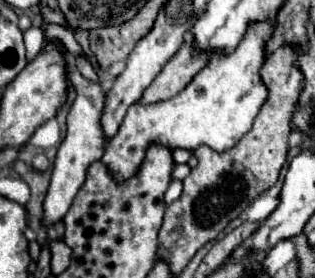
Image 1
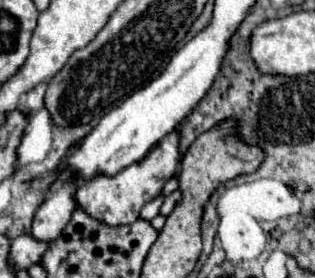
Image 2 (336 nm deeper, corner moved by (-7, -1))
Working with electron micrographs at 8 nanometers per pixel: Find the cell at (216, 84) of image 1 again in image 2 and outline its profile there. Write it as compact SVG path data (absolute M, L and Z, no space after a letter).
M170 132L166 138L160 140L140 162L134 162L132 166L120 170L114 176L96 174L90 180L80 180L76 190L78 206L88 210L94 218L100 218L100 222L108 222L110 226L120 224L132 224L140 218L140 210L144 204L154 200L166 180L170 180L180 166L180 132Z

